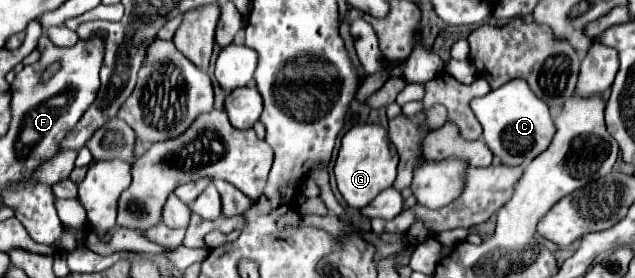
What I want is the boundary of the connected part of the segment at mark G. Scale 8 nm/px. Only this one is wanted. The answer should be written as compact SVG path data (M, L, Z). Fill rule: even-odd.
M376 123L354 125L342 137L342 145L340 145L340 151L338 151L338 157L334 163L338 191L342 193L344 201L350 207L362 209L380 191L392 187L392 183L396 179L396 167L398 167L398 155L396 155L396 149L392 147L392 141L388 139L388 131Z

